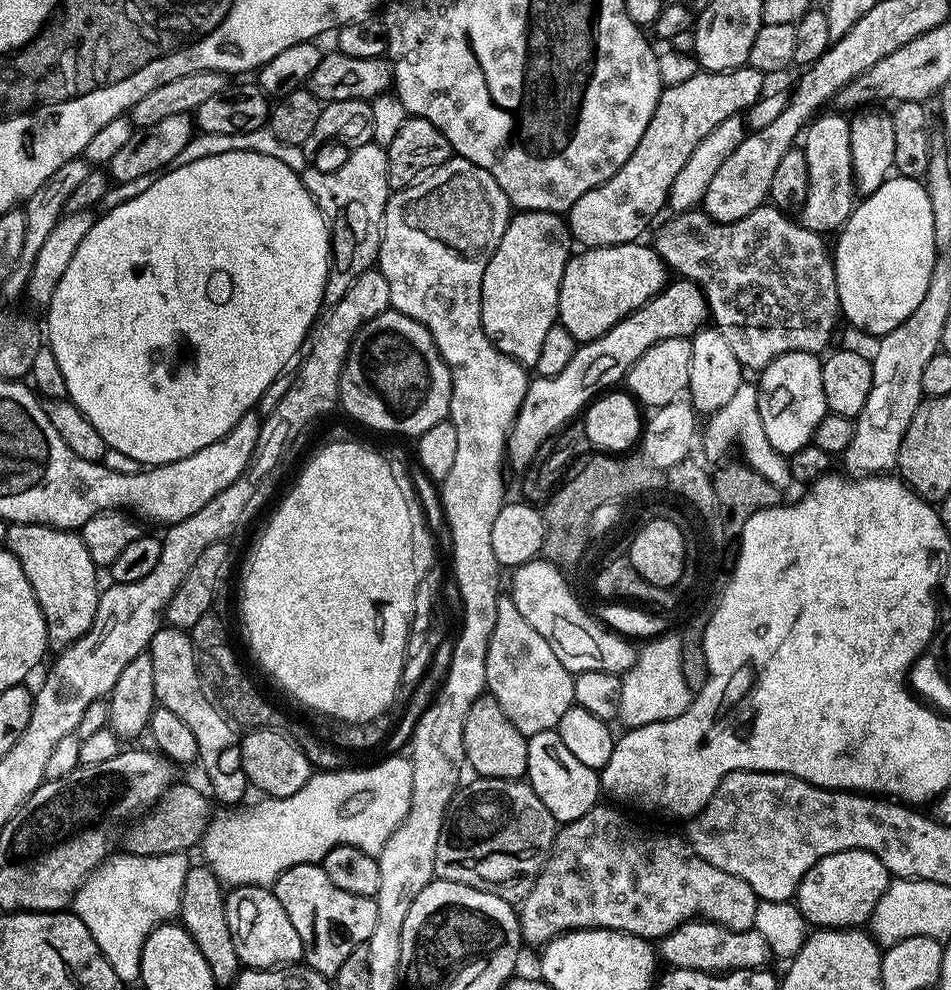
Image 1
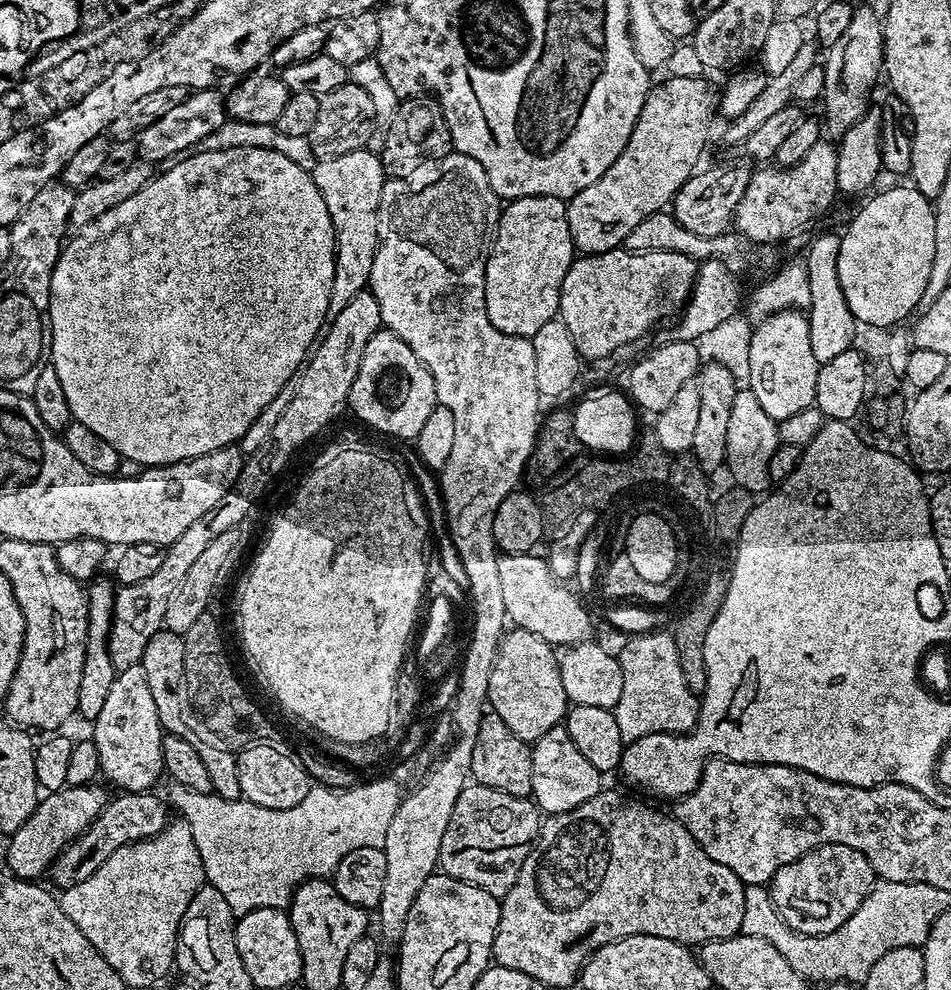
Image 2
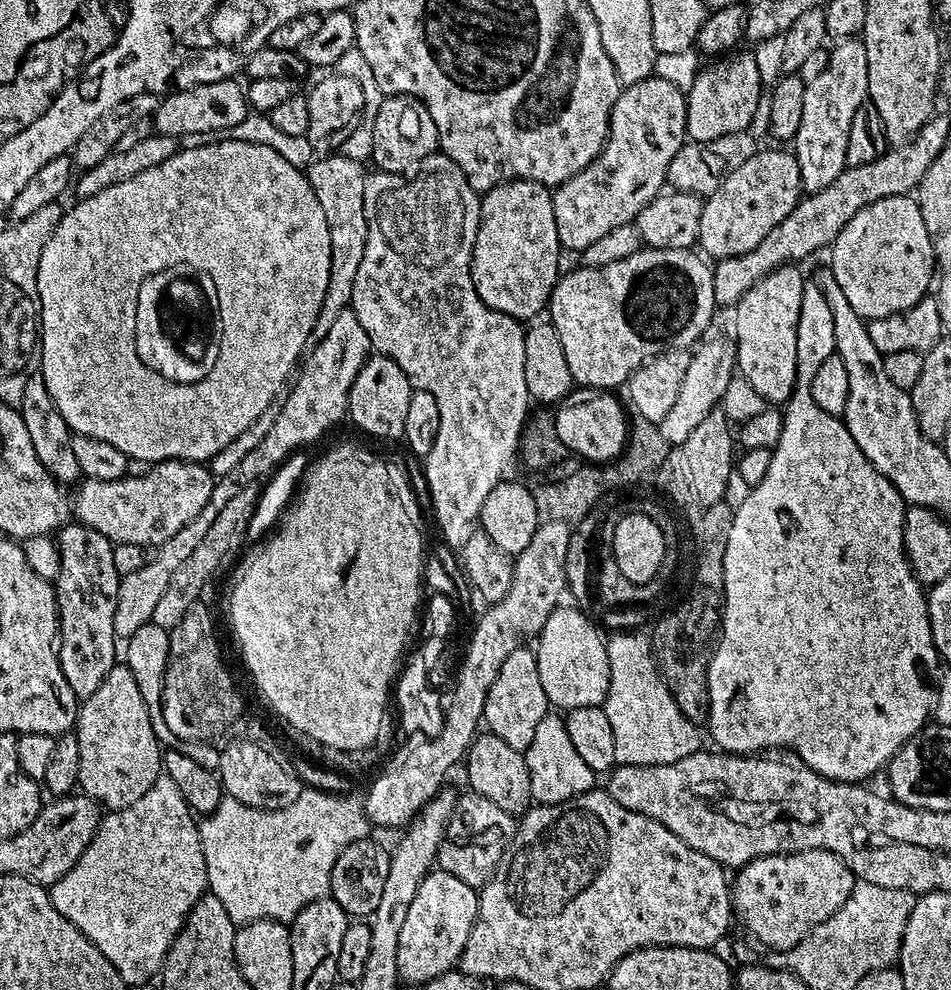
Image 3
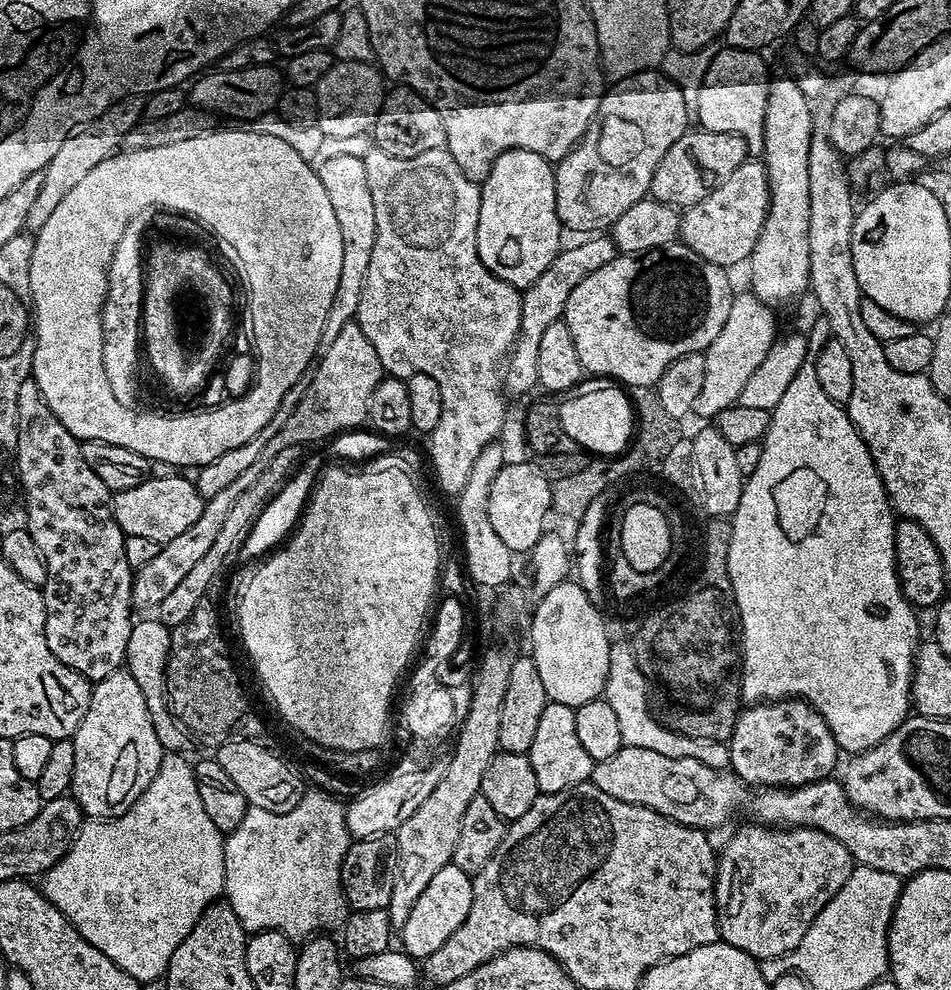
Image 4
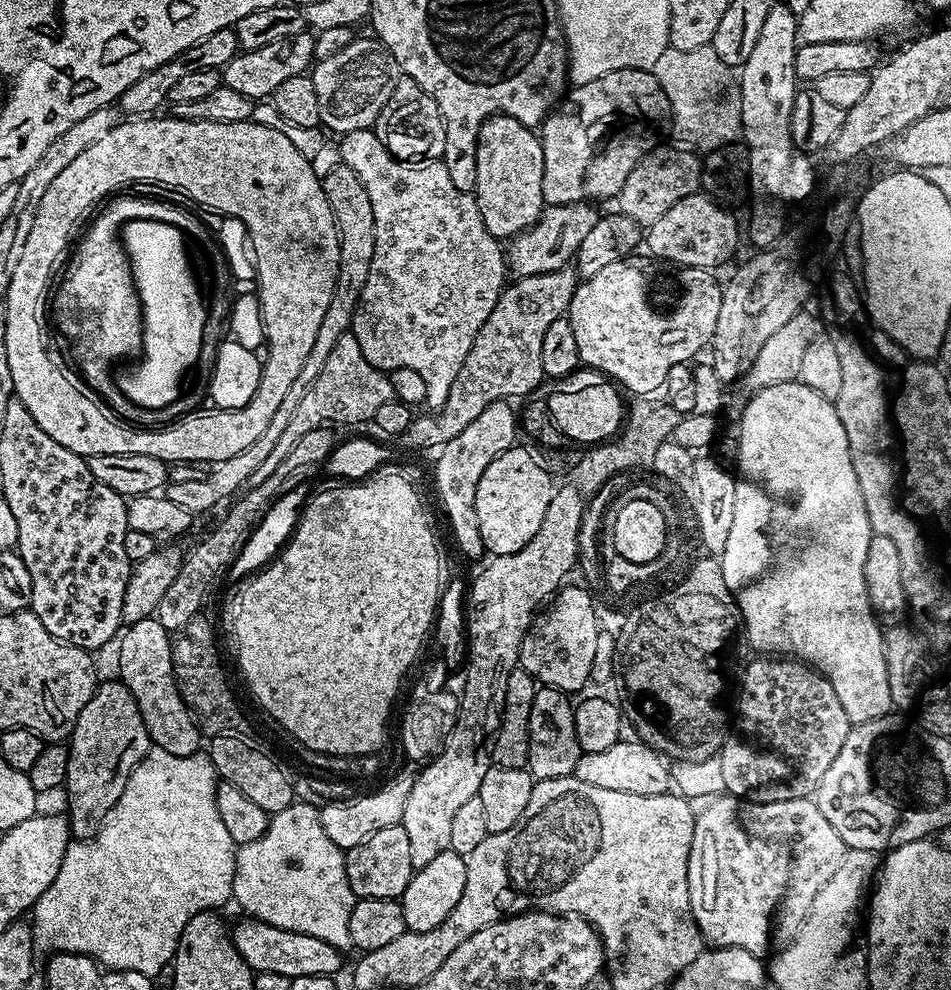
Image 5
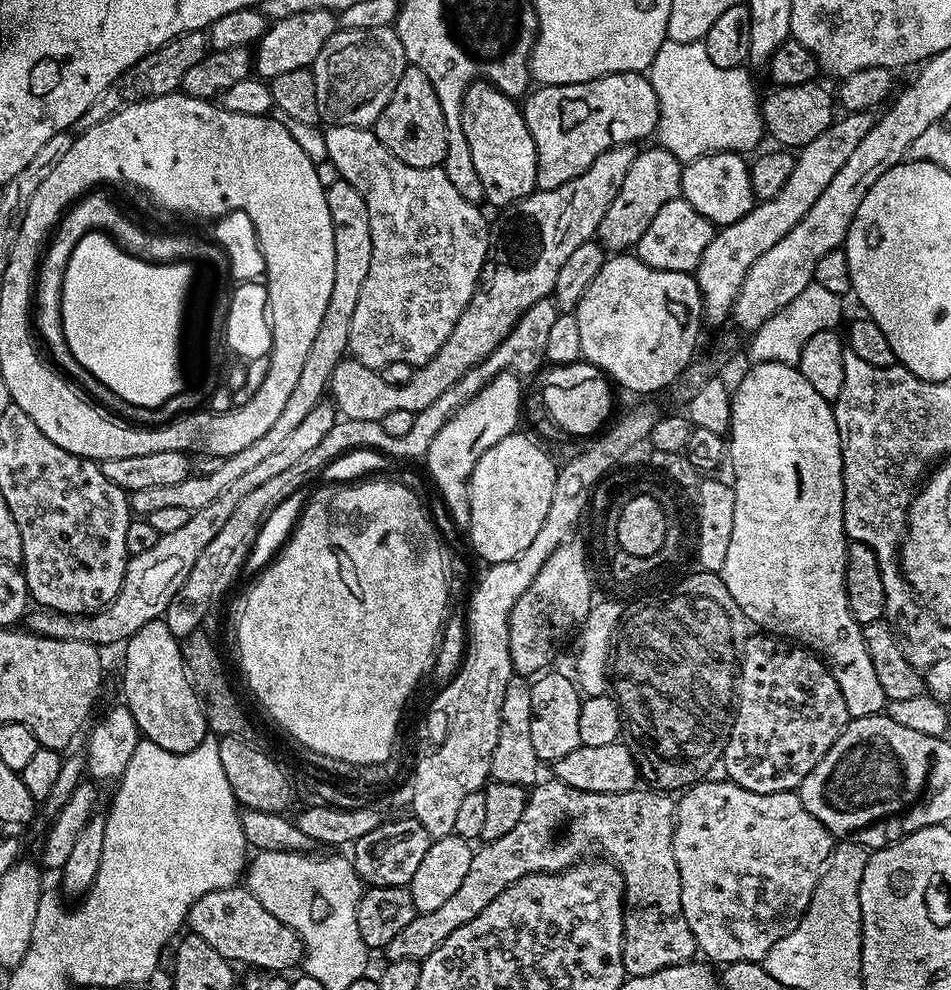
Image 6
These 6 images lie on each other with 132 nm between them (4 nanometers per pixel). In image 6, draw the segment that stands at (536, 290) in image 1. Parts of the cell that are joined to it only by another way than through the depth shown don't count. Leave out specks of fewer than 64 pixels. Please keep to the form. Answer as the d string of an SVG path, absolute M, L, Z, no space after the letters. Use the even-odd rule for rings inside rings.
M477 80L466 90L460 107L462 118L462 134L466 134L466 146L470 146L470 159L474 162L474 171L478 174L480 190L485 201L496 204L497 209L524 200L536 187L536 147L534 138L530 138L530 130L524 121L521 105L513 97L508 96L486 80Z

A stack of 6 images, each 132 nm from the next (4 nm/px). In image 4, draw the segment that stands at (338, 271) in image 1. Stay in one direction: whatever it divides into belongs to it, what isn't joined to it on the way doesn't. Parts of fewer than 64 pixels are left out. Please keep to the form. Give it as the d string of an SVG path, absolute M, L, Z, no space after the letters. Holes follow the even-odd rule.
M341 154L336 158L329 158L318 167L318 175L322 186L326 186L326 195L330 198L334 218L338 218L338 234L342 234L342 270L338 274L338 290L334 290L334 302L330 302L330 314L326 314L320 339L320 344L326 346L334 342L342 326L353 323L356 319L358 302L362 302L362 286L366 282L366 266L370 266L370 254L374 250L376 227L374 226L374 198L370 194L370 182L366 182L366 166L361 157L354 154Z

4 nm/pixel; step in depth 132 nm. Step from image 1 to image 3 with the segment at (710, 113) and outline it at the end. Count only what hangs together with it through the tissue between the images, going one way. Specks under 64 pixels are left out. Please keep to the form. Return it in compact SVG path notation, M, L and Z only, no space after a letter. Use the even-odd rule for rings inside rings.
M650 75L636 84L627 85L621 91L612 111L612 126L604 148L594 158L594 162L590 162L590 166L578 170L574 178L570 178L552 192L558 234L565 249L583 250L598 242L598 238L602 238L609 230L633 223L640 211L665 191L670 162L674 162L674 156L678 154L688 135L687 108L688 97L685 89L664 76Z

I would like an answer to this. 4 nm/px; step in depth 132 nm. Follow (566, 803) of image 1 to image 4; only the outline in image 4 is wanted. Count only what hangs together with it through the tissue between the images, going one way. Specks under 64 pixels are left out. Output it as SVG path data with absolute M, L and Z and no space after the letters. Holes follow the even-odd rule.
M549 702L542 710L542 718L538 718L538 731L535 732L534 742L526 755L534 766L534 778L541 793L566 790L570 786L591 781L594 762L590 754L586 754L582 742L578 742L578 730L574 727L575 717L575 708Z

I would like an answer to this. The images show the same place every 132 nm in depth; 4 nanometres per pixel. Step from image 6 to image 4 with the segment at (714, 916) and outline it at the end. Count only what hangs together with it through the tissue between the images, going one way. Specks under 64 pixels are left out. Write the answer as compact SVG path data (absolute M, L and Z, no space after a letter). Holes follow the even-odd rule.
M748 822L745 823L745 825L745 828L738 829L737 832L725 842L724 849L719 849L718 852L715 894L716 921L718 922L718 930L720 931L720 940L723 941L723 943L734 946L746 954L750 954L758 962L763 962L765 960L773 960L775 956L784 956L786 953L796 949L798 942L802 942L806 930L810 930L814 918L818 918L818 914L826 906L826 902L830 902L830 898L834 898L834 894L838 894L838 890L842 890L842 886L846 886L846 878L850 878L854 861L850 850L846 850L846 846L842 842L838 842L838 838L830 838L830 834L826 834L817 828L769 826L755 822Z

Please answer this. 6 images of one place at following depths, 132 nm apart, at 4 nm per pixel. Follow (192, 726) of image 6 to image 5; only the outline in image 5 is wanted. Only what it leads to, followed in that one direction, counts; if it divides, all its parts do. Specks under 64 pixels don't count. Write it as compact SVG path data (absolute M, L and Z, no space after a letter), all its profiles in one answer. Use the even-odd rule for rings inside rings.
M140 618L135 622L129 623L123 629L119 637L120 644L120 673L119 679L130 690L134 702L138 702L138 710L142 714L142 722L148 731L148 737L151 738L155 747L166 750L170 754L179 756L197 755L202 739L202 733L192 715L188 710L188 705L184 703L180 687L176 685L176 675L172 669L172 636L165 628L160 625L160 621L155 618Z

